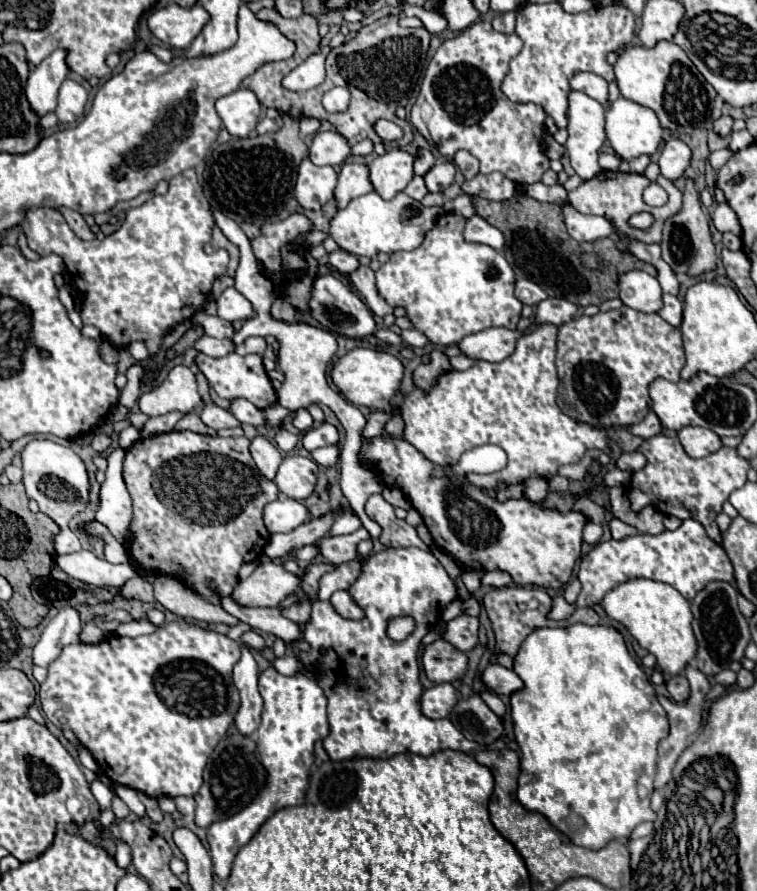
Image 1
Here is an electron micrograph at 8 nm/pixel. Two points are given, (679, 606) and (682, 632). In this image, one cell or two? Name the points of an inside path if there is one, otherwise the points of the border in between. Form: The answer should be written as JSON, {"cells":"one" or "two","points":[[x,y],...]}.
{"cells":"one","points":[[683,619]]}

